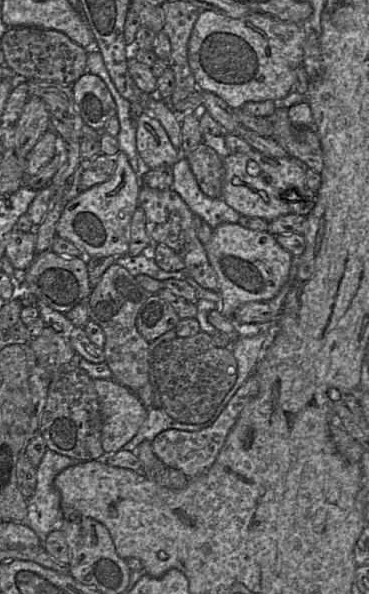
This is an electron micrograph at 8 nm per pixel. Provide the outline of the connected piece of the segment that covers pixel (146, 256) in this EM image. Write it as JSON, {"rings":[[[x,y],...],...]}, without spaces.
{"rings":[[[152,243],[138,256],[124,255],[117,257],[115,263],[125,268],[132,276],[147,275],[159,281],[168,279],[185,279],[185,271],[167,272],[155,262],[156,245]]]}

